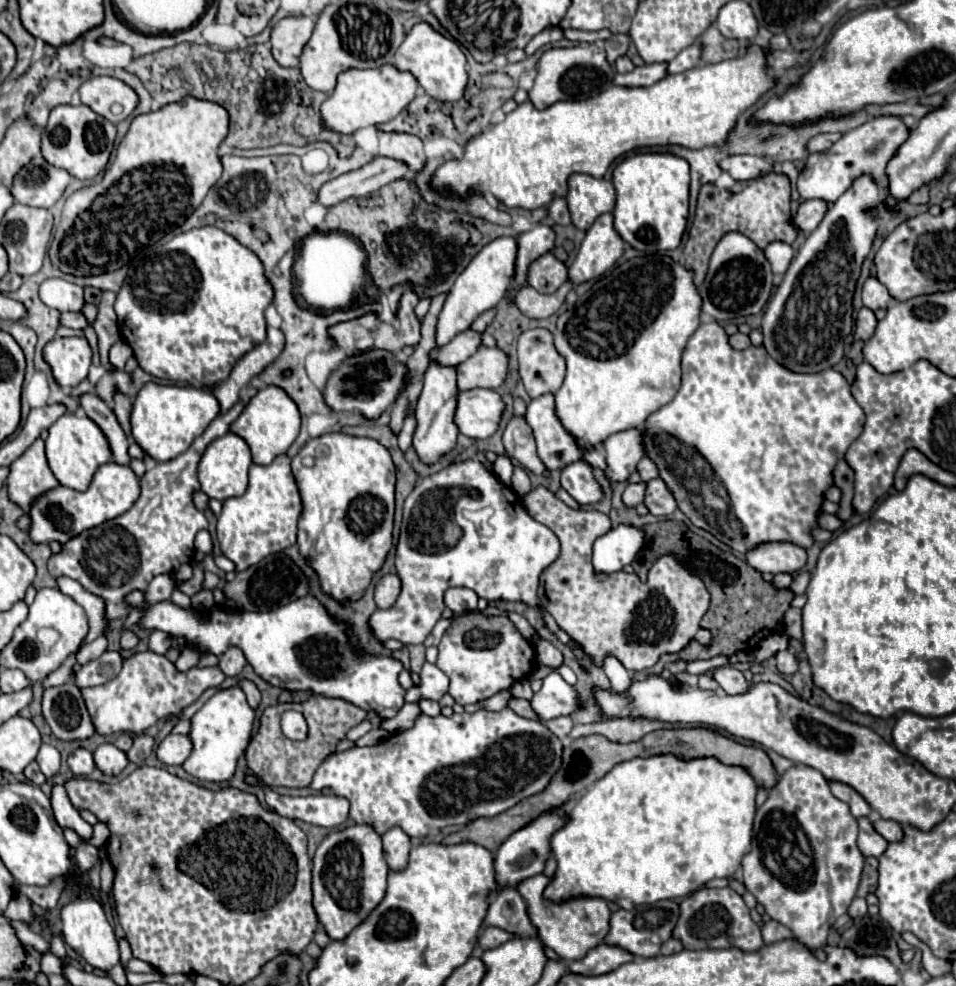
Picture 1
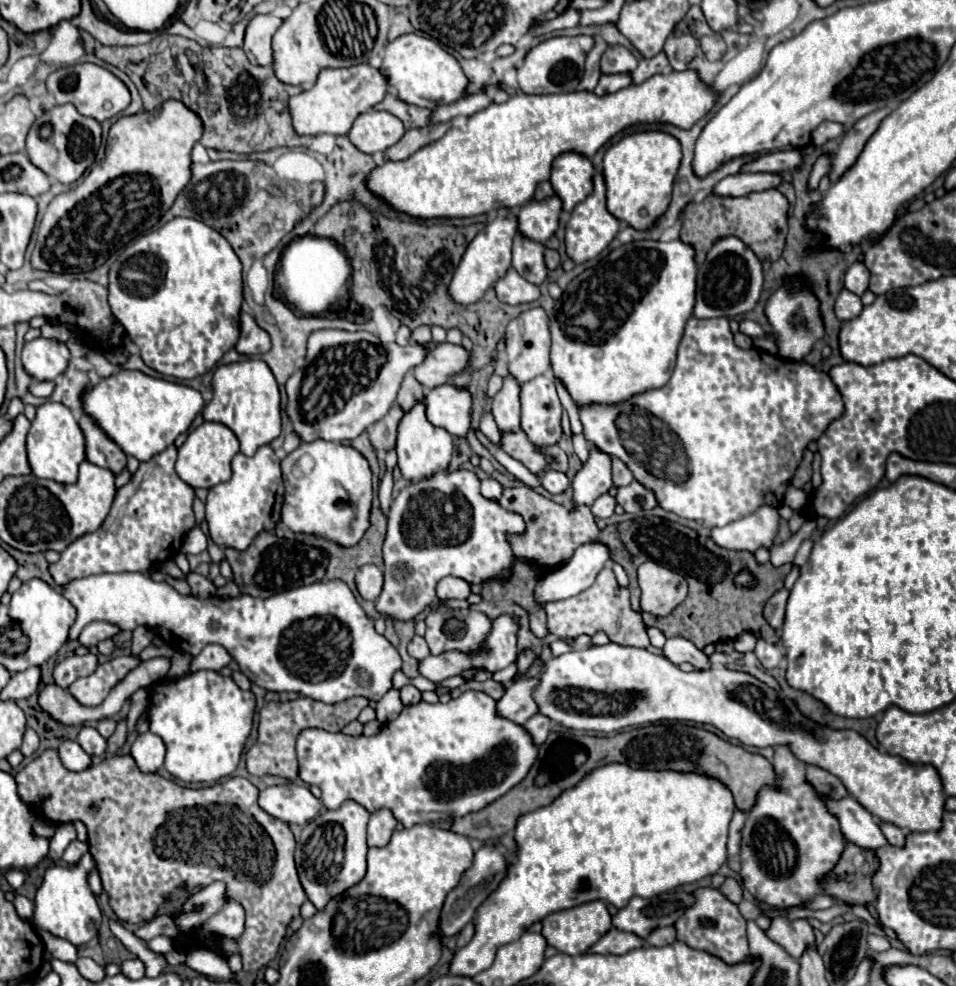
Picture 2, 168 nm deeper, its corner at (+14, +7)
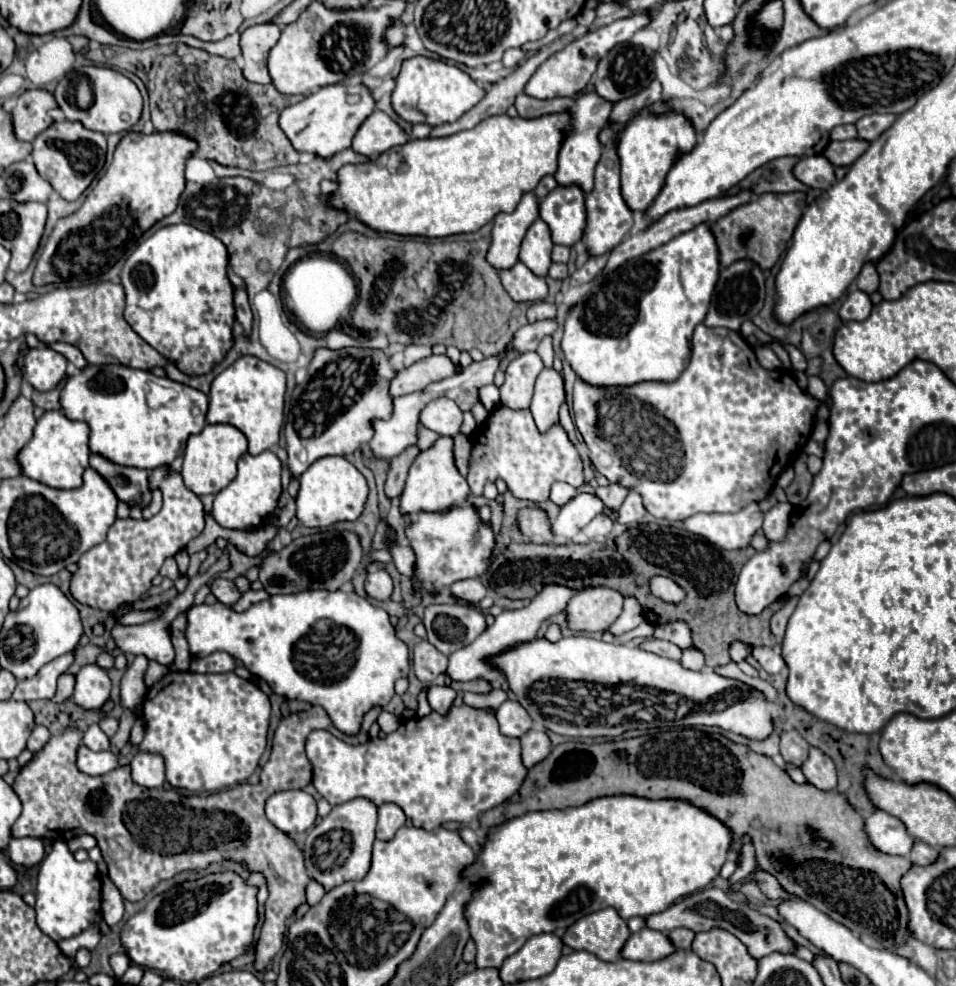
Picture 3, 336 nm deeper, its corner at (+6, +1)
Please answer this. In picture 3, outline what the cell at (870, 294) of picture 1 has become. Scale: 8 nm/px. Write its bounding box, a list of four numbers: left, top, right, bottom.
[856,263,878,295]

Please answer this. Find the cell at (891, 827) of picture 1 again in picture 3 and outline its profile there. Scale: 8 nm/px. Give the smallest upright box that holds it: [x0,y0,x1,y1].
[910,841,936,865]

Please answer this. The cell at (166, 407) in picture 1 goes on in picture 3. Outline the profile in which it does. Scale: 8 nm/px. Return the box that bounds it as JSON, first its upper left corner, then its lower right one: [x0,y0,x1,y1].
[60,365,208,471]

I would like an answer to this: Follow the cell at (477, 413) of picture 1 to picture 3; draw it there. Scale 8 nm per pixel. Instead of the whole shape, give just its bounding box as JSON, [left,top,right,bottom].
[420,397,462,435]

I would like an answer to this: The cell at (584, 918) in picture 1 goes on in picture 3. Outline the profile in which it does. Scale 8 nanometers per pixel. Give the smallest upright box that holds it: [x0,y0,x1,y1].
[562,907,630,961]

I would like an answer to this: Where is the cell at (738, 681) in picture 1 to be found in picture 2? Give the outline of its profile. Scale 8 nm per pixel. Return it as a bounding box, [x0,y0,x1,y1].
[662,637,710,669]

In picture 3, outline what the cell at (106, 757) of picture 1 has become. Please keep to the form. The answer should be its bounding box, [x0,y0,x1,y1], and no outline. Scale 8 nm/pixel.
[84,725,110,751]

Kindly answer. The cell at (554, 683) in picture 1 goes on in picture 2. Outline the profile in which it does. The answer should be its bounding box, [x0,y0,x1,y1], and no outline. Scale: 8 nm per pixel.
[496,679,538,725]

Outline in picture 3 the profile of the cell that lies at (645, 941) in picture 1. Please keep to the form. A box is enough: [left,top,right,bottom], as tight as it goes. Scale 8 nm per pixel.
[644,887,794,959]

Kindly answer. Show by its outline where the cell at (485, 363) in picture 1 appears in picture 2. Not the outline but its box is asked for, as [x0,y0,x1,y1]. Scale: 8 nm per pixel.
[414,343,470,389]

